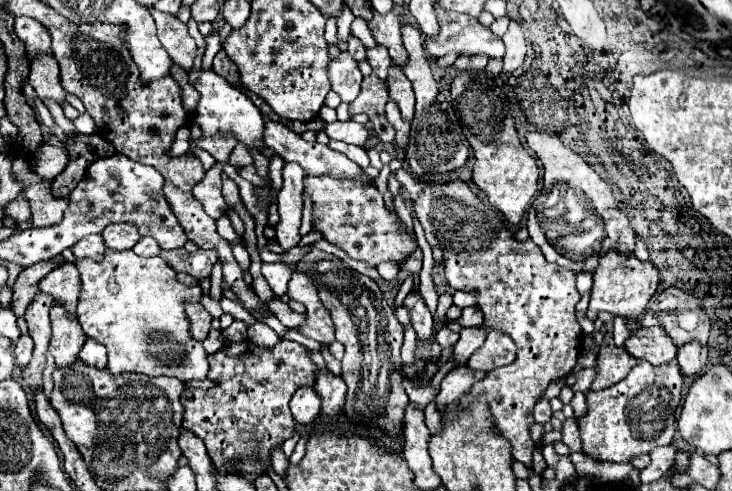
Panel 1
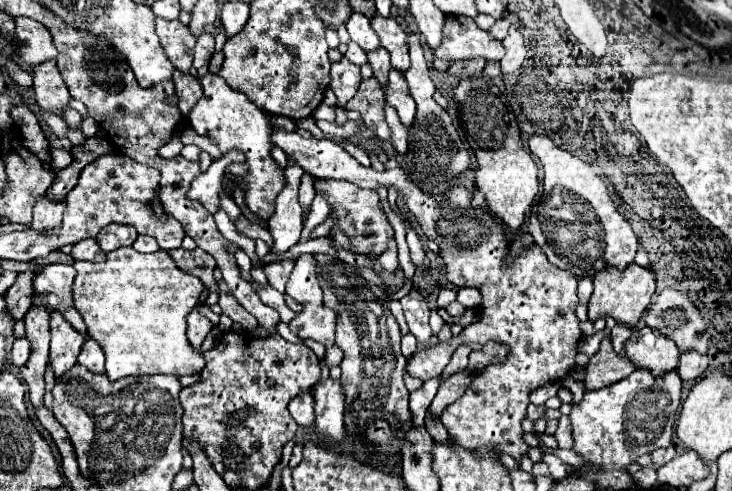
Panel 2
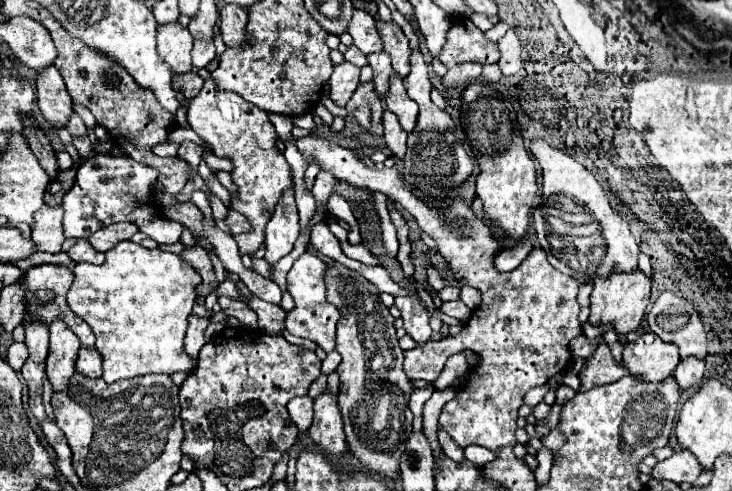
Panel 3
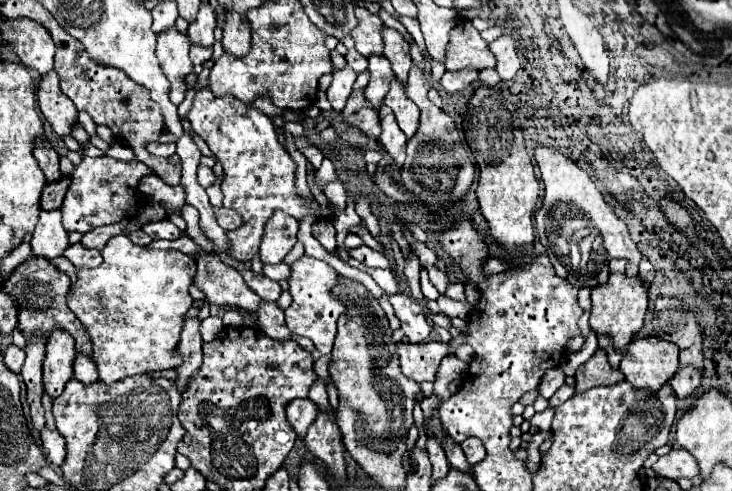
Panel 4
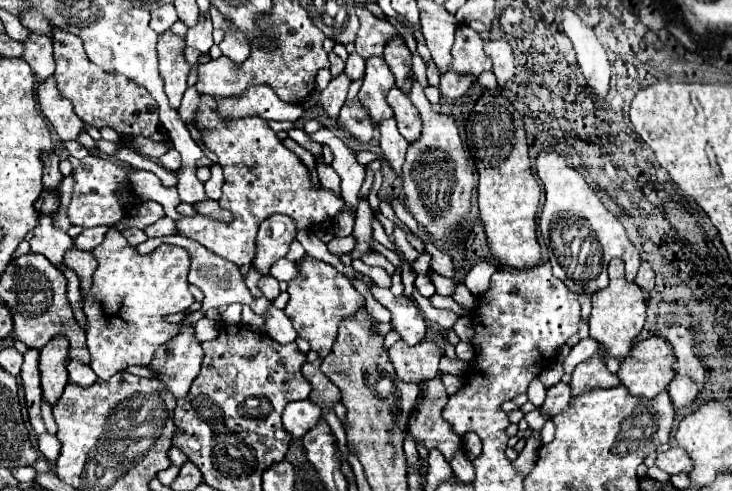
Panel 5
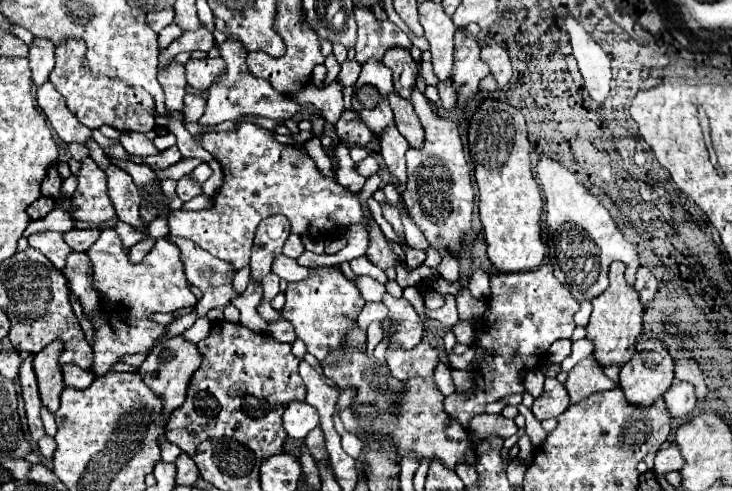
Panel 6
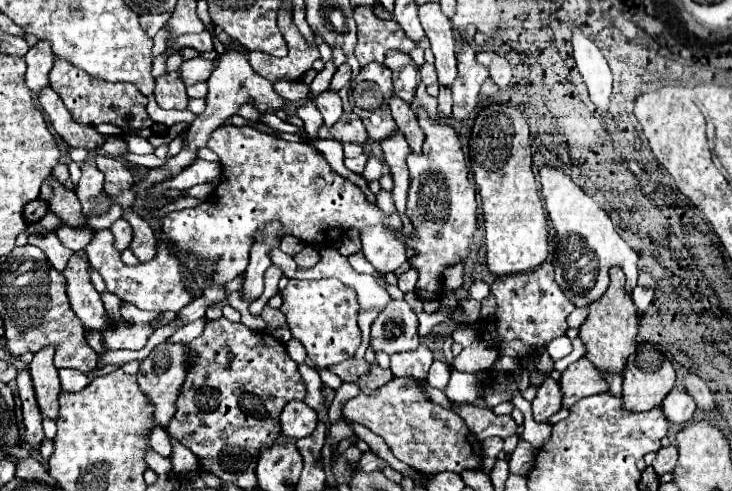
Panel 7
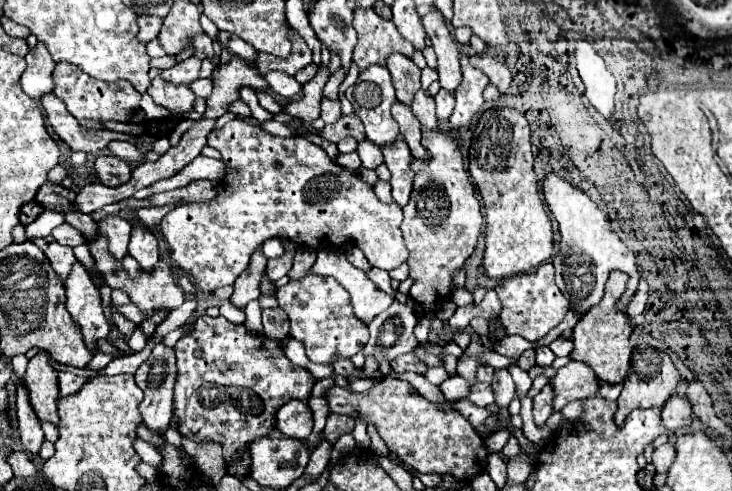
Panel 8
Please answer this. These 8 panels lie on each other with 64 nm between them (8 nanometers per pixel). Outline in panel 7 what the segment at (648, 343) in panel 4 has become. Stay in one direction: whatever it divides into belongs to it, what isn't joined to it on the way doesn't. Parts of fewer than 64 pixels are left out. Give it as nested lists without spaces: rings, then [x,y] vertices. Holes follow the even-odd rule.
[[[644,346],[644,348],[638,348],[624,372],[622,372],[622,378],[624,378],[624,390],[622,390],[622,400],[624,400],[624,408],[628,410],[652,410],[656,404],[660,404],[664,400],[664,396],[674,388],[674,382],[676,382],[676,372],[674,372],[674,364],[670,362],[670,358],[652,348],[652,346]]]

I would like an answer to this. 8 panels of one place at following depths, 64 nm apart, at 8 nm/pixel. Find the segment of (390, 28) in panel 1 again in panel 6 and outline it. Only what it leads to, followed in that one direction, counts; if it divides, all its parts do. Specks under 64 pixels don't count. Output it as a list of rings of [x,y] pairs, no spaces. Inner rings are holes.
[[[390,48],[382,62],[394,72],[394,90],[404,96],[404,98],[410,98],[412,94],[412,88],[416,84],[416,74],[418,74],[418,66],[416,62],[412,60],[410,52],[406,48]]]

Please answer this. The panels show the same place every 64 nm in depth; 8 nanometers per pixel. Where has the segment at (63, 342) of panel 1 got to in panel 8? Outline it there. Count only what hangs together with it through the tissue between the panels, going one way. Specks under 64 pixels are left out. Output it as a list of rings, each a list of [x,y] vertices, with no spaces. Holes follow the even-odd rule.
[[[40,350],[30,362],[24,374],[24,384],[30,392],[30,402],[34,406],[40,422],[58,424],[58,372],[52,368],[48,352]]]

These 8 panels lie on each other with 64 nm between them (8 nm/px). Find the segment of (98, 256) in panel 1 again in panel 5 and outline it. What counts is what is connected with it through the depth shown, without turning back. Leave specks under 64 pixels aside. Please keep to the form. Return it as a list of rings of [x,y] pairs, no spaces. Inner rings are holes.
[[[72,246],[68,250],[68,254],[64,254],[64,262],[66,262],[68,268],[72,268],[78,274],[80,292],[88,292],[88,288],[92,286],[92,272],[98,268],[98,262],[96,262],[94,254],[78,250],[76,246]]]

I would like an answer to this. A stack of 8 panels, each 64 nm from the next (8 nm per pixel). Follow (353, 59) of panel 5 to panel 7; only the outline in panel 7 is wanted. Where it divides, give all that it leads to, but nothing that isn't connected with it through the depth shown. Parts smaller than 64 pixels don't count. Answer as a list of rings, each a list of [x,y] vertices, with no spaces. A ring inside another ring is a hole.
[[[344,62],[344,64],[338,68],[338,72],[334,74],[330,88],[338,92],[340,88],[344,88],[344,86],[346,86],[346,84],[350,84],[350,82],[352,82],[352,68]]]

